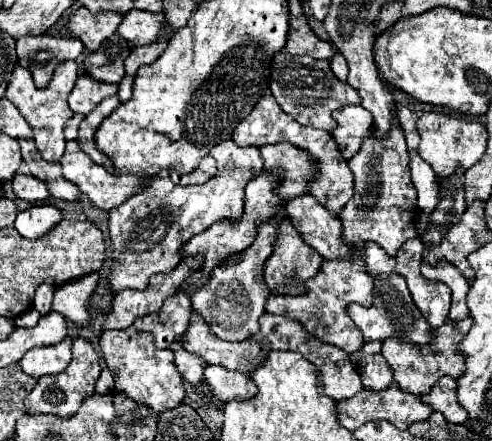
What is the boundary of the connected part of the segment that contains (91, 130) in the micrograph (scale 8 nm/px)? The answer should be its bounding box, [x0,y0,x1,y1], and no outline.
[79,95,119,173]

